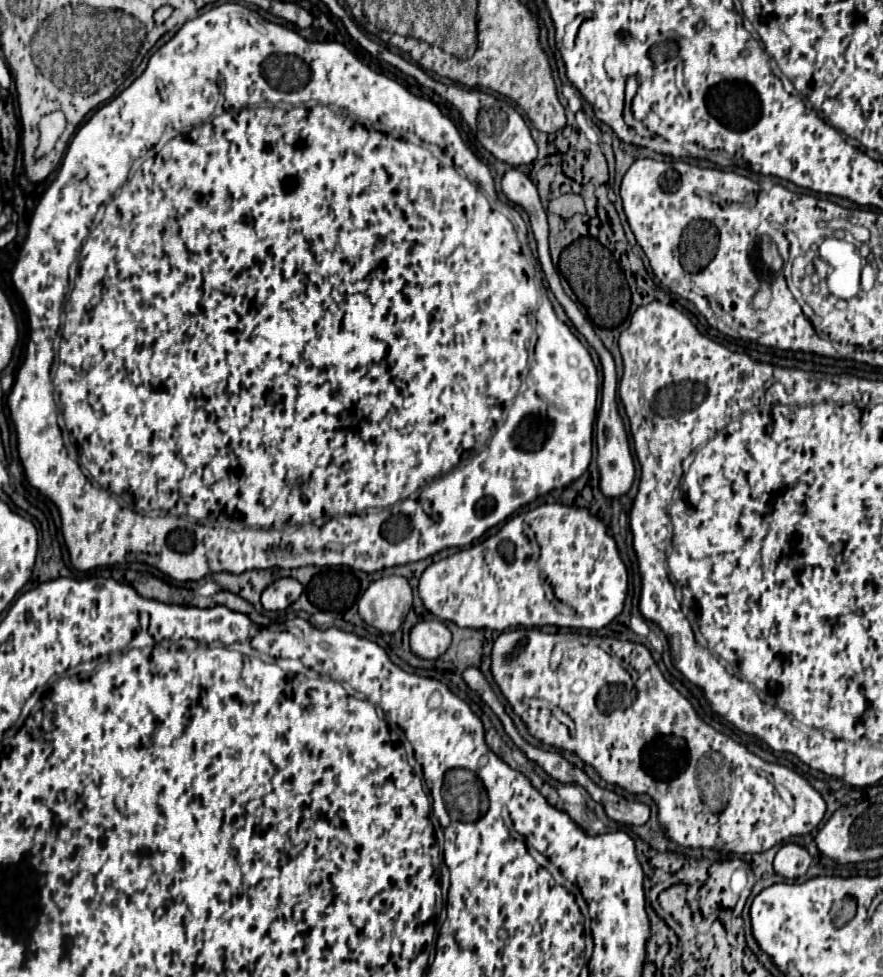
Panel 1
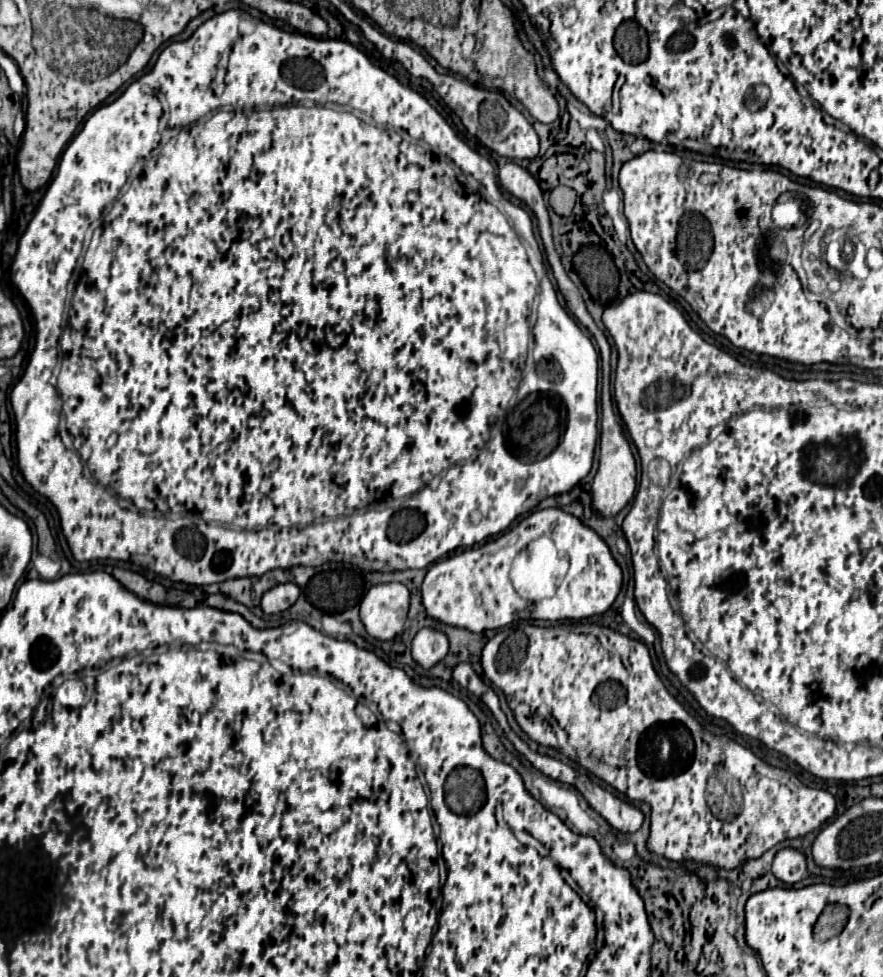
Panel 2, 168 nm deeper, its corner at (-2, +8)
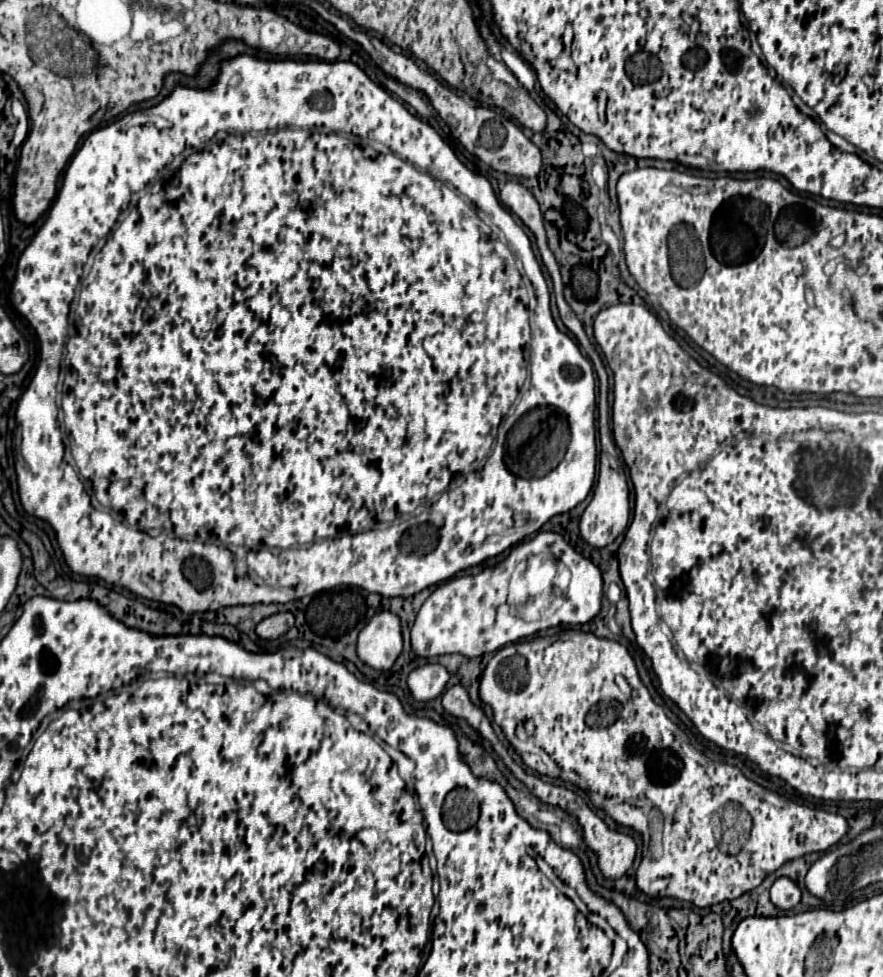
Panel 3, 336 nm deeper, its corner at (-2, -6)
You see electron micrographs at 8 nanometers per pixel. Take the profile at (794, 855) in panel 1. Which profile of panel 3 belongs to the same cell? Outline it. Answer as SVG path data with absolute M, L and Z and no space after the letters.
M777 878L771 888L771 902L779 910L793 910L801 900L801 890L789 878Z

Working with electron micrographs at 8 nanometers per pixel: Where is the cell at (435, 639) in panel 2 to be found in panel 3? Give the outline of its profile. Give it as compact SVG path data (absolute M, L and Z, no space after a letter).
M441 664L419 666L407 678L409 692L417 702L435 700L439 694L445 692L447 682L449 682L449 672Z

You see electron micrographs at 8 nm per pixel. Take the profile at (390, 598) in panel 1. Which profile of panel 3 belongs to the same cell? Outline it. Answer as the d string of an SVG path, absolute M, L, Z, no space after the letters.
M383 612L375 616L359 632L357 654L367 666L375 670L389 670L395 664L401 650L401 624L393 612Z

